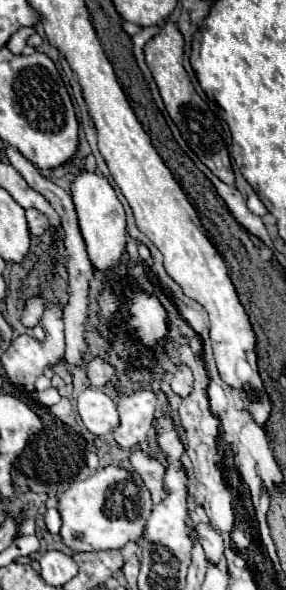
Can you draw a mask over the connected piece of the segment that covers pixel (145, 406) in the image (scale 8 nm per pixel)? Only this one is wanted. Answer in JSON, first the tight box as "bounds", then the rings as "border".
{"bounds":[114,387,156,449],"border":[[[134,387],[118,399],[116,407],[120,413],[120,425],[114,431],[114,439],[120,447],[132,449],[142,443],[152,429],[156,395],[148,387]]]}

